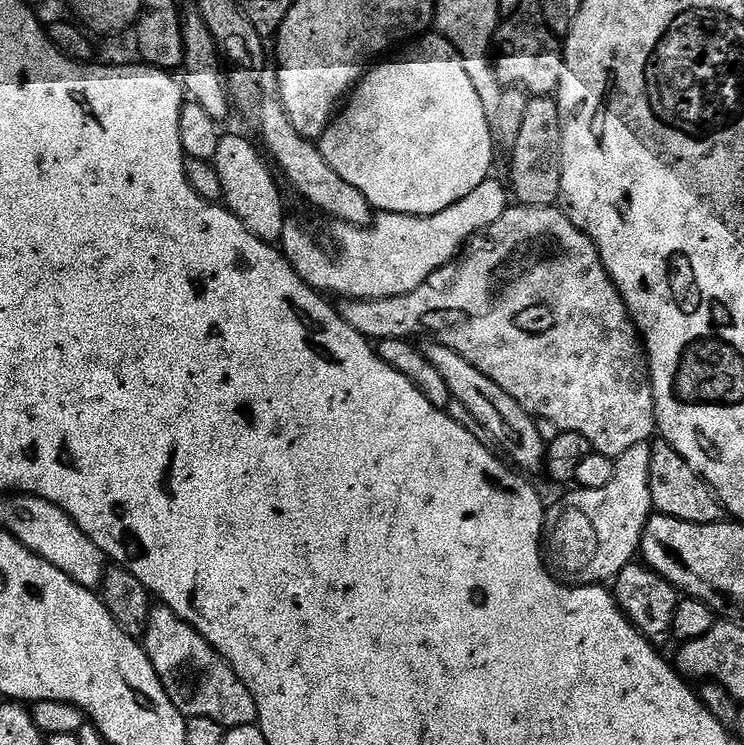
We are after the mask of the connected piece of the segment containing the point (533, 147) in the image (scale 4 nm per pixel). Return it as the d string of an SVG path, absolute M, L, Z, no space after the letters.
M533 96L526 106L518 142L510 150L512 184L510 192L517 205L525 208L550 208L560 200L562 186L562 122L560 105L552 96Z

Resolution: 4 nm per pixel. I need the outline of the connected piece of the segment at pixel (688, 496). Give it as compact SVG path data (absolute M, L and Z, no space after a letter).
M663 438L652 444L650 498L653 509L661 516L695 524L719 524L722 520L722 505L717 500L716 493L708 487L704 477L688 465L686 458L682 458L682 454L678 454L678 450L674 450L674 446L670 446Z

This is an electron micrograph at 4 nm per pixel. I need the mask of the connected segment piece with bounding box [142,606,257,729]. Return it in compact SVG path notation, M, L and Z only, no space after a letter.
M163 606L153 607L148 630L142 637L142 647L150 658L170 702L186 718L214 718L225 729L256 724L256 703L246 686L234 674L234 670L206 642L198 630L194 630L178 614Z

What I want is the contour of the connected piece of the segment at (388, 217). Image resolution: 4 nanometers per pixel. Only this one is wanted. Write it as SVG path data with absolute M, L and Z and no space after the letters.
M488 177L482 181L454 206L430 216L400 215L397 212L380 212L375 215L372 223L367 226L353 226L343 222L335 225L332 236L336 239L333 248L327 248L316 241L316 236L304 224L289 219L284 226L282 238L278 241L284 257L294 266L294 270L310 287L329 297L345 300L378 300L380 298L394 298L398 294L410 293L416 290L422 282L428 280L430 274L437 272L442 265L446 265L459 255L464 244L472 239L482 229L493 225L510 206L510 196L507 187Z

